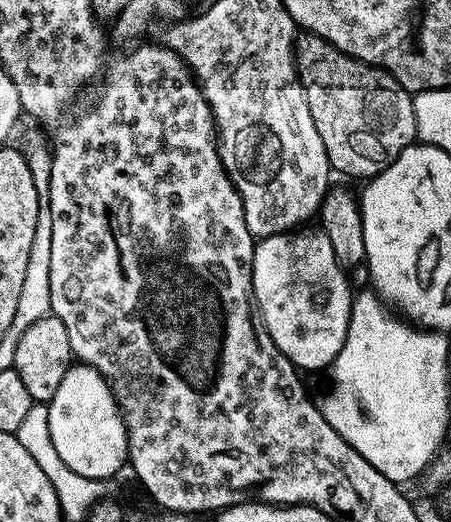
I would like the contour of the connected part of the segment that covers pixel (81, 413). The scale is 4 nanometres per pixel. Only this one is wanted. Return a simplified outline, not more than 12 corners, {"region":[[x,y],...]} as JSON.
{"region":[[69,367],[47,405],[56,458],[108,481],[128,426],[108,380]]}

